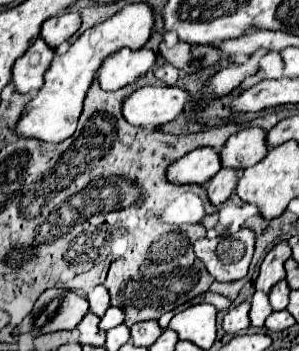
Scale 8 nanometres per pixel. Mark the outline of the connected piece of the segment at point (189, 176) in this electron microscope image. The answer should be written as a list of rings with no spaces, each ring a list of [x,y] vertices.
[[[211,146],[197,148],[169,166],[169,180],[175,184],[205,184],[221,170],[221,154]]]

